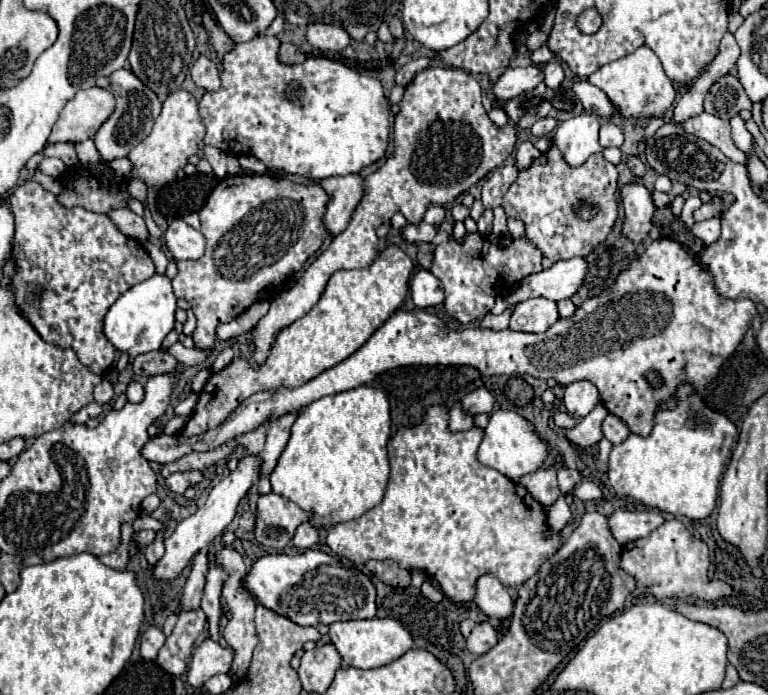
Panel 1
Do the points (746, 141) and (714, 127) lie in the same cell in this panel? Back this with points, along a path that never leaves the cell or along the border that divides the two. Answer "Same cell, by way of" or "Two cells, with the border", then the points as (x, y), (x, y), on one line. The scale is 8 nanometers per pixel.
Two cells, with the border (730, 120), (730, 124), (732, 127), (731, 137), (733, 138), (733, 143), (735, 143), (735, 145), (741, 151), (744, 151), (748, 154)

